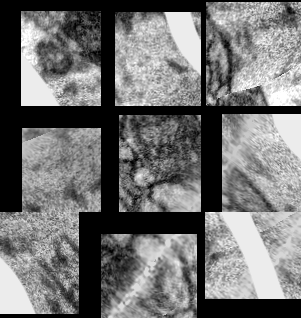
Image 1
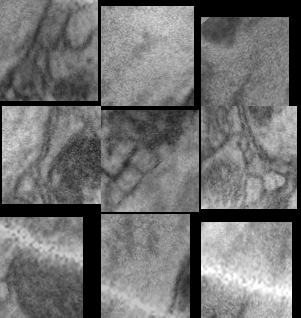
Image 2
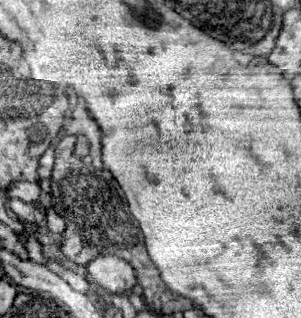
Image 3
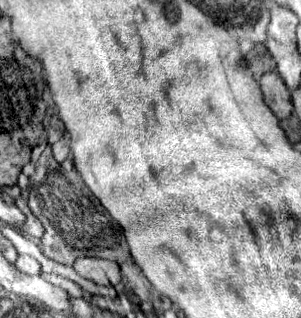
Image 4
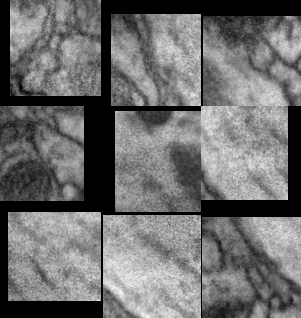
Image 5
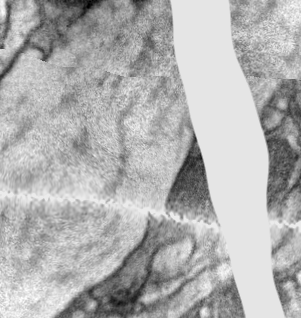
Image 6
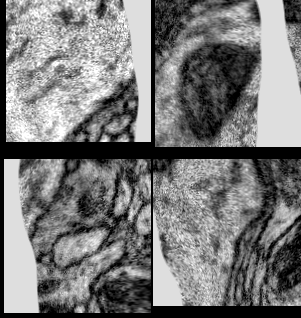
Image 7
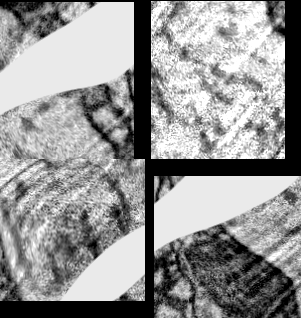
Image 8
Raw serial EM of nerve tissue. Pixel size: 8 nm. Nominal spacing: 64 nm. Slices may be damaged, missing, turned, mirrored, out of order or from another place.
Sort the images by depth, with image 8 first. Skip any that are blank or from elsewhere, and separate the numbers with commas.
8, 6, 4, 3, 1, 2, 5, 7

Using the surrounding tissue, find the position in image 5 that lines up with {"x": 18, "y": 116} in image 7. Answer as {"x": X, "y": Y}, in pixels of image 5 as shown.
{"x": 144, "y": 260}

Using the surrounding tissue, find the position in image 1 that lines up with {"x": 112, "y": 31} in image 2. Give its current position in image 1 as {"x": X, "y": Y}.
{"x": 38, "y": 238}

